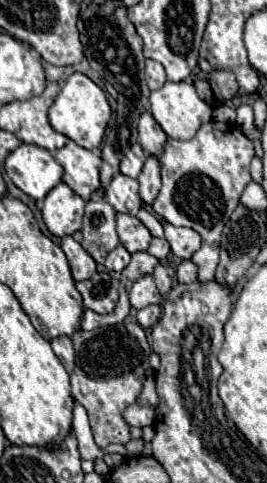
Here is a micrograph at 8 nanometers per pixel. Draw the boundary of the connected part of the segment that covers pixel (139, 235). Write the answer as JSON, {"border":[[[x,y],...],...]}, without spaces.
{"border":[[[116,214],[116,224],[118,224],[118,236],[120,242],[124,244],[124,248],[134,254],[140,250],[148,250],[148,244],[152,240],[152,234],[148,232],[148,228],[130,214]]]}

